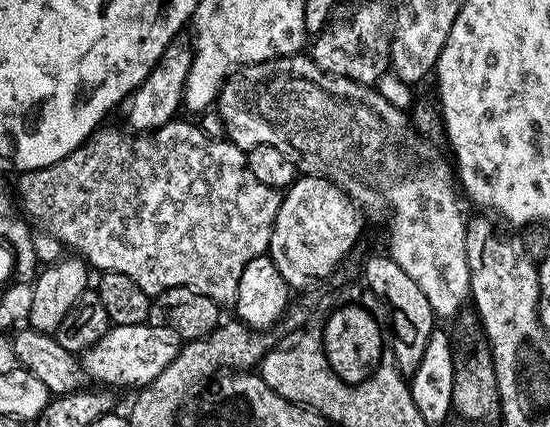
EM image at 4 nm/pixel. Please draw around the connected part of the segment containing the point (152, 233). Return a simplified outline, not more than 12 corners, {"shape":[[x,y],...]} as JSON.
{"shape":[[191,123],[18,176],[96,272],[231,305],[283,195]]}

